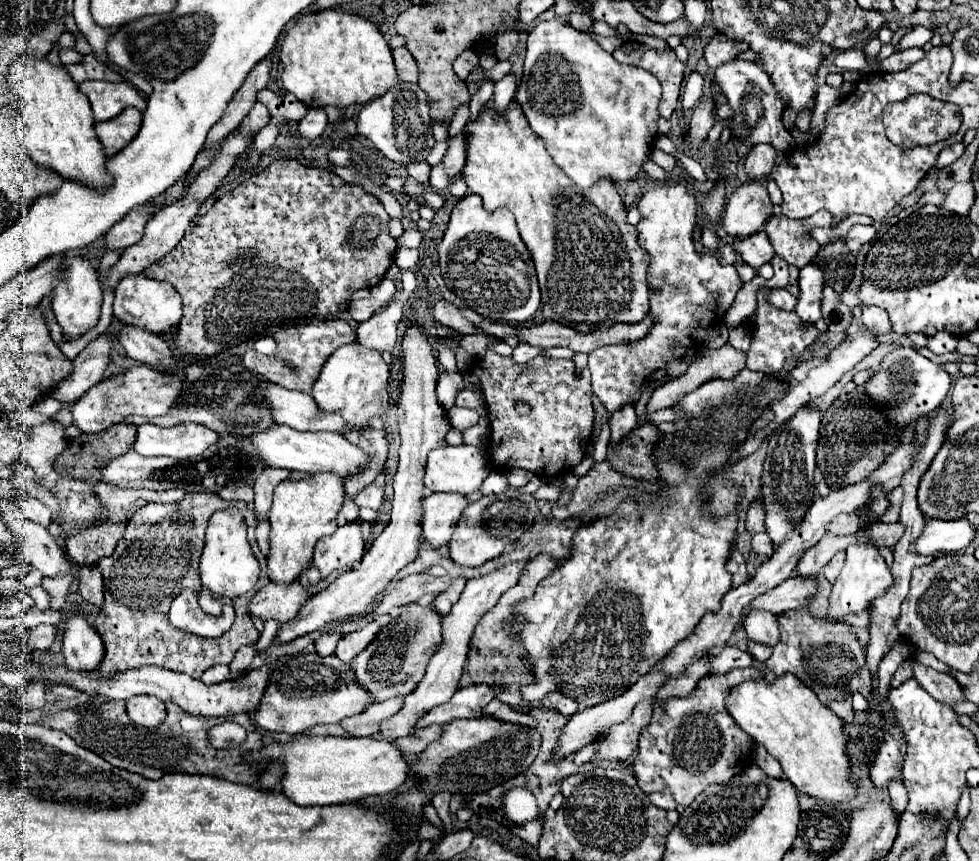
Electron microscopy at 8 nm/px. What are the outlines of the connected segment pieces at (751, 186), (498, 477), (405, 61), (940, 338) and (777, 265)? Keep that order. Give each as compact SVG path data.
M748 182L738 186L728 198L722 226L732 236L754 234L762 230L766 218L772 216L772 206L764 182Z
M492 470L490 476L484 480L482 484L482 494L484 496L492 496L492 494L500 494L508 488L508 480L506 480L506 474L500 472L500 470Z
M394 48L392 54L394 54L394 62L396 62L400 78L404 82L412 82L412 84L418 82L418 66L416 66L414 56L406 48Z
M938 332L936 336L928 338L928 350L932 350L934 354L954 352L956 344L958 344L958 336L952 336L950 332Z
M776 256L772 260L772 266L774 266L774 276L766 282L766 286L768 288L786 288L786 284L788 284L788 264L786 264L786 260Z

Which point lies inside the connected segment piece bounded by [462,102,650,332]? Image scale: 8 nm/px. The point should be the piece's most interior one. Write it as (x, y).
(592, 274)

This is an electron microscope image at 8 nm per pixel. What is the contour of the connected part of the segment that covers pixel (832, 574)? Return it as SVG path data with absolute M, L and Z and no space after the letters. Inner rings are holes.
M838 552L838 554L822 568L822 574L824 574L824 578L826 578L828 582L834 582L834 580L838 578L838 574L840 574L840 570L842 570L842 566L844 566L844 560L846 560L846 554L844 554L844 552Z

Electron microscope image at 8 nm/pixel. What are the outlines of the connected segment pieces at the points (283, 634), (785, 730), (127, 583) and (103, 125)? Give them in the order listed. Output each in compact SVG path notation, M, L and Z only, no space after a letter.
M414 320L404 332L402 340L402 392L398 398L398 426L400 426L400 462L398 472L394 476L394 500L392 500L392 518L384 532L370 544L358 568L344 572L336 582L328 588L314 594L298 612L298 616L286 622L278 632L278 644L286 644L298 636L322 630L326 624L348 618L362 616L370 610L374 598L392 582L392 578L418 556L420 542L420 522L422 522L422 500L426 496L424 488L424 466L426 456L432 448L446 446L446 434L452 428L446 410L440 406L436 396L438 382L438 366L434 358L434 348L428 342L426 332Z
M778 676L774 684L764 682L764 678L742 682L738 688L732 688L730 696L726 698L726 708L730 716L736 720L736 724L744 728L746 734L750 734L758 744L762 744L782 764L784 778L788 778L798 792L822 804L842 804L856 798L858 782L852 780L850 758L846 754L846 744L850 742L850 738L842 734L844 722L830 708L820 704L814 692L806 688L798 678Z
M194 492L186 494L178 504L146 504L130 516L124 538L118 542L114 554L98 562L104 576L104 606L96 618L96 632L106 646L106 656L98 668L102 678L140 666L160 666L200 678L210 666L230 664L240 646L258 640L260 634L250 622L250 616L246 616L246 604L252 594L268 584L266 556L260 550L256 550L256 558L262 576L254 590L234 600L236 620L228 632L220 638L200 638L174 628L168 620L170 602L184 588L184 568L198 568L210 516L228 506L232 504L220 500L216 494Z
M126 108L116 118L98 122L94 128L100 142L104 144L106 154L114 156L134 140L134 136L140 130L140 124L142 124L142 112L138 108Z

